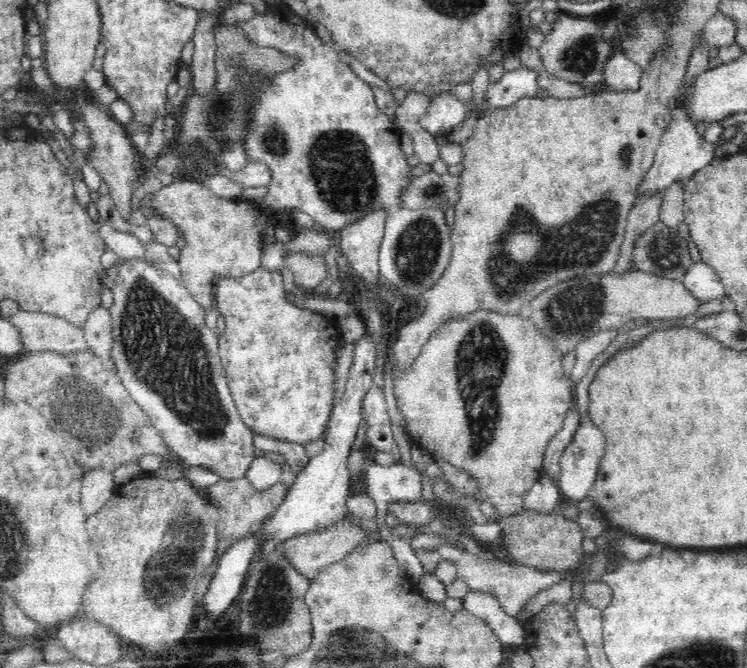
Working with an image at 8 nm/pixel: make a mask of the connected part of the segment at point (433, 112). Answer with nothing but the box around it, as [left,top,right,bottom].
[418,95,474,136]

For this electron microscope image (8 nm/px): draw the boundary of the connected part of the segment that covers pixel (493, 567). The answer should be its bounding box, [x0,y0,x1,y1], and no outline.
[435,543,561,617]

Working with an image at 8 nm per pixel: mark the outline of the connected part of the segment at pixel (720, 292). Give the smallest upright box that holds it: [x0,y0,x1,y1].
[681,261,726,304]

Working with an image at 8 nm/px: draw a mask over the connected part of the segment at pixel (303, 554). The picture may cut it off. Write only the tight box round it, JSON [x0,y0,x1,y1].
[278,522,366,579]

